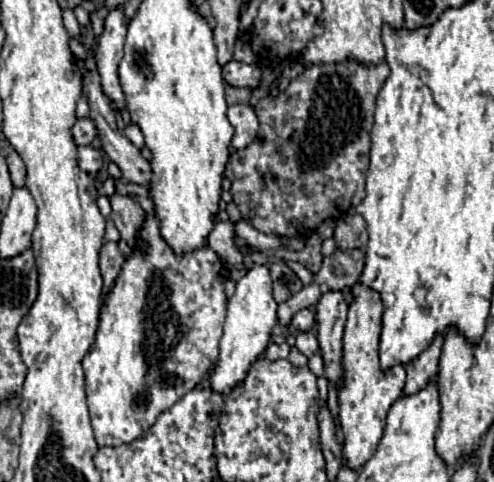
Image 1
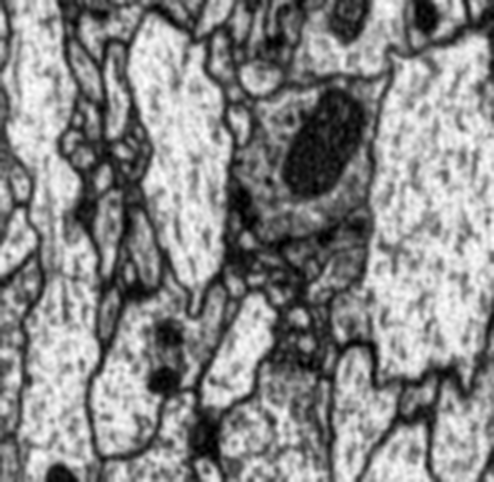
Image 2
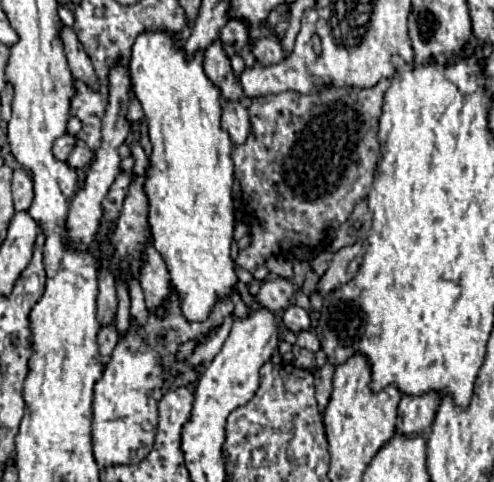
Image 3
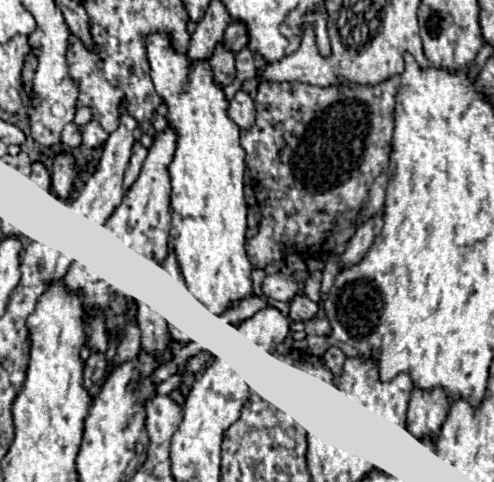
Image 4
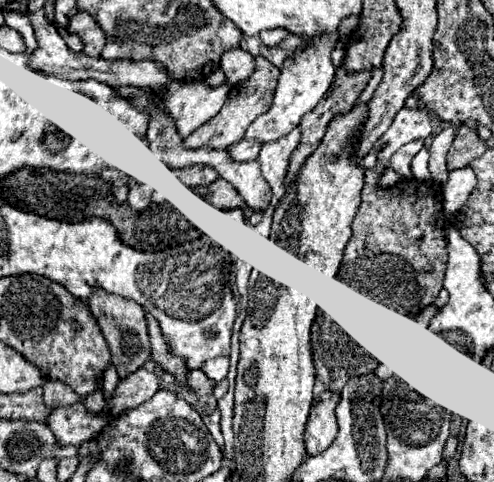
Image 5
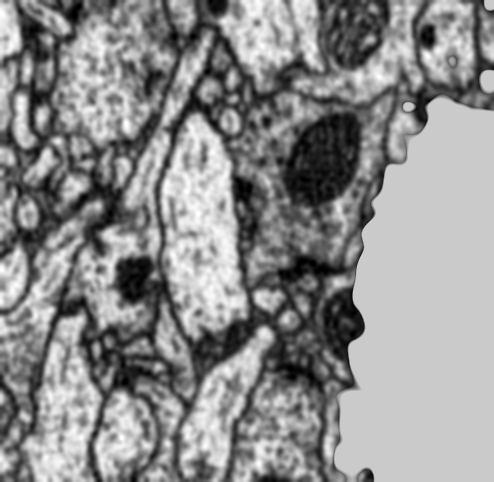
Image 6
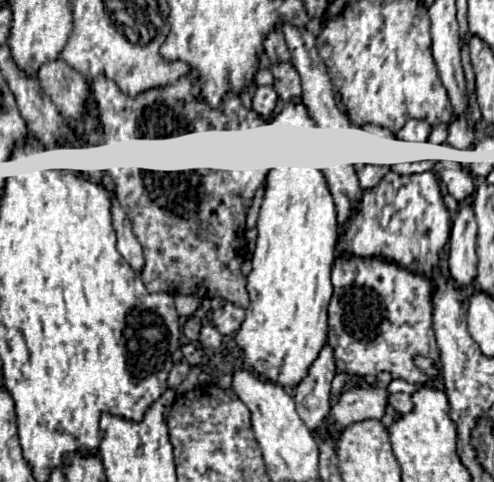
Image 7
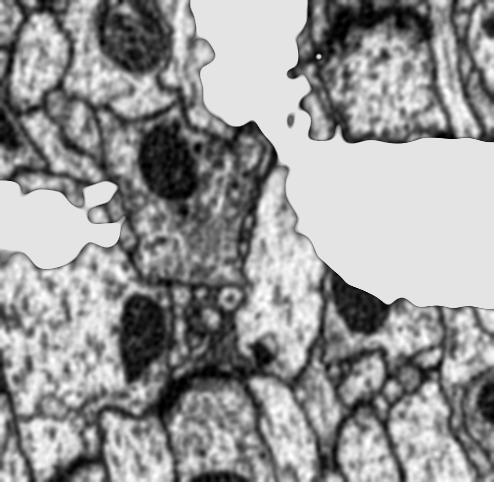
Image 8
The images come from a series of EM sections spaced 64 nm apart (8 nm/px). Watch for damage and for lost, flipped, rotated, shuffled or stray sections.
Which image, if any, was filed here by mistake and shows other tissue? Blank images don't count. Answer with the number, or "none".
5

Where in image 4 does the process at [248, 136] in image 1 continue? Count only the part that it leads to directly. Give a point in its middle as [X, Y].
[242, 110]

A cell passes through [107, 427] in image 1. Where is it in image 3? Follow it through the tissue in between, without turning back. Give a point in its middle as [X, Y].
[125, 405]

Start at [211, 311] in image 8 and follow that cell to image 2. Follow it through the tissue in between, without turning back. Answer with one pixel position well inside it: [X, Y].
[300, 320]

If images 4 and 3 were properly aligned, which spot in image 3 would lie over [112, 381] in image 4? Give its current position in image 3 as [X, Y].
[123, 367]

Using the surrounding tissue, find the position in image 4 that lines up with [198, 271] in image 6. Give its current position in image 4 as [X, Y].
[209, 257]

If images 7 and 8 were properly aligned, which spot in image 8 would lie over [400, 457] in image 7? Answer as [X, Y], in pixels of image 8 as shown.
[398, 431]

